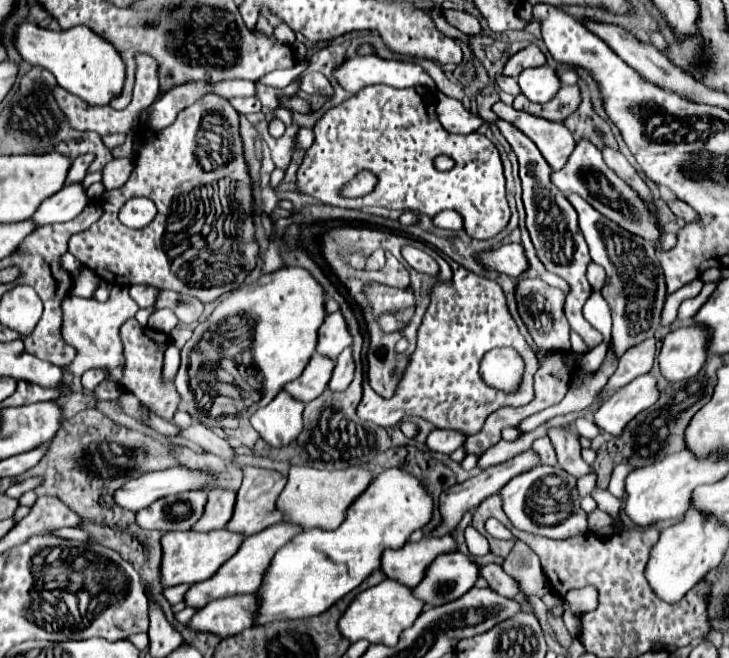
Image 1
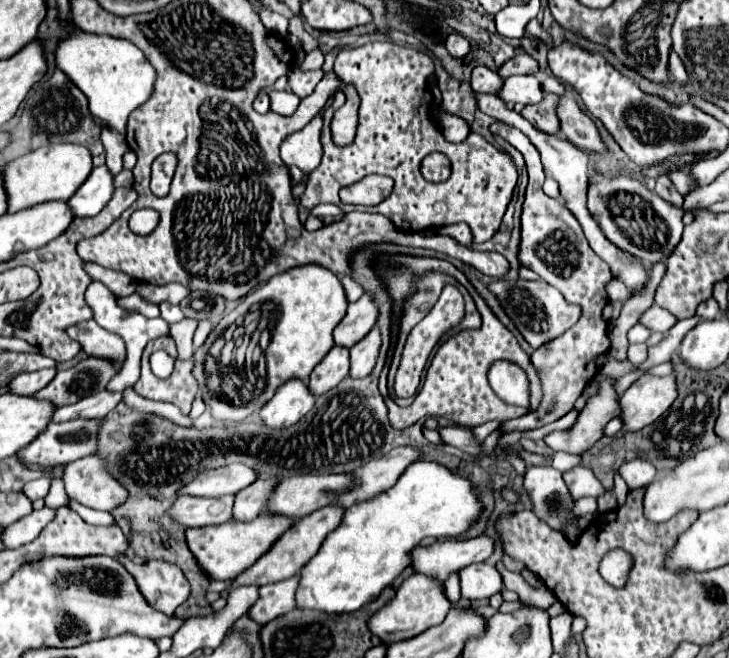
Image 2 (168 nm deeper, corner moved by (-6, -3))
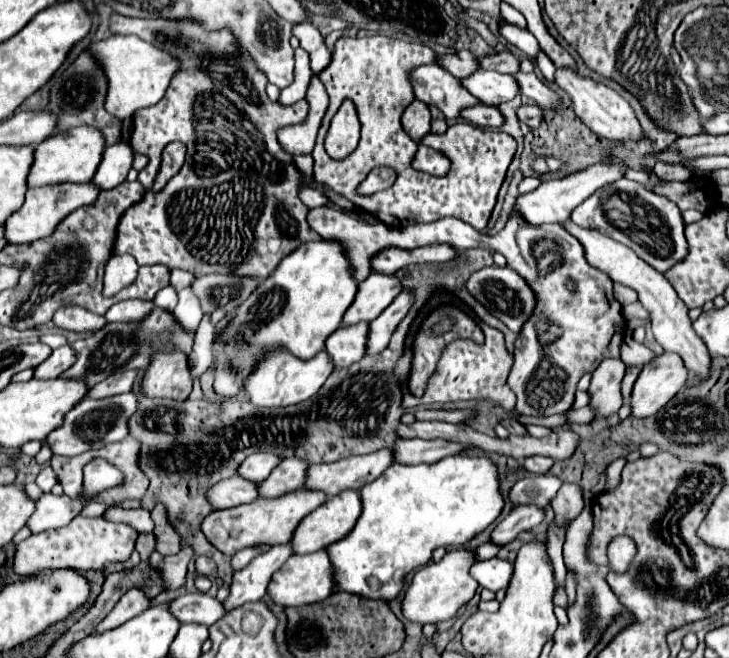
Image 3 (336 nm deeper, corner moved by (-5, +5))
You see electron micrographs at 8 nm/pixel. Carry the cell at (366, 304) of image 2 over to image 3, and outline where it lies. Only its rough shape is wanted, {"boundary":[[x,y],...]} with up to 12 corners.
{"boundary":[[371,273],[359,283],[343,325],[373,321],[401,293],[395,275]]}

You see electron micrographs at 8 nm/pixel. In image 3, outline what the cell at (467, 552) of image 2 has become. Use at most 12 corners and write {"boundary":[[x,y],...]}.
{"boundary":[[517,505],[493,531],[497,545],[543,523],[545,509]]}

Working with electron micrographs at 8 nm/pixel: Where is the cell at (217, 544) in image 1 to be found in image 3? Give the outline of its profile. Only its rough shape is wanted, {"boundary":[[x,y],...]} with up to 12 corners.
{"boundary":[[297,489],[213,511],[201,529],[225,555],[289,543],[321,507],[323,491]]}

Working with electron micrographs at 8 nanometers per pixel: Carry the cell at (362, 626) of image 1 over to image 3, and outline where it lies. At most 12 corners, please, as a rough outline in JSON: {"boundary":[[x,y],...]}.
{"boundary":[[445,553],[421,567],[403,615],[439,623],[467,605],[477,583],[475,553]]}

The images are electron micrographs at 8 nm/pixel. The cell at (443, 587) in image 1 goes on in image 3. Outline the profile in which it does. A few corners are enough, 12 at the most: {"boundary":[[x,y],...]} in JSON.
{"boundary":[[493,557],[475,563],[471,575],[489,591],[507,589],[513,565]]}

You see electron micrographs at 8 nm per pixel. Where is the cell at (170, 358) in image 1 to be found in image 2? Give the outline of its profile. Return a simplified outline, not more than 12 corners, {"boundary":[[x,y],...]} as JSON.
{"boundary":[[182,319],[170,325],[178,357],[190,359],[194,353],[192,335],[196,319]]}

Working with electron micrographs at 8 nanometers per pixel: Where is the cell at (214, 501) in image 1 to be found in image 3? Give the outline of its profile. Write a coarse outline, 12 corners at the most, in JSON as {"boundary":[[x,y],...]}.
{"boundary":[[287,457],[259,483],[261,497],[305,485],[309,463]]}

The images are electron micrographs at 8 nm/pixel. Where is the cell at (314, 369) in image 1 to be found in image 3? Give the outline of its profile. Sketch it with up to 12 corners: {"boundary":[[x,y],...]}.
{"boundary":[[369,321],[339,327],[327,339],[335,367],[365,357]]}

